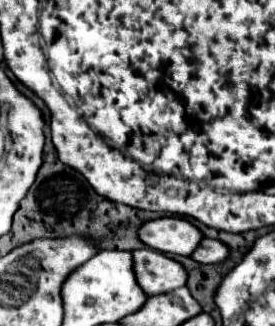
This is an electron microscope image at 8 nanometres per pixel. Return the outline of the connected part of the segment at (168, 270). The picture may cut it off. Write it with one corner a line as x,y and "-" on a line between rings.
152,248
132,252
134,276
146,296
166,294
180,286
186,286
186,270
172,258

